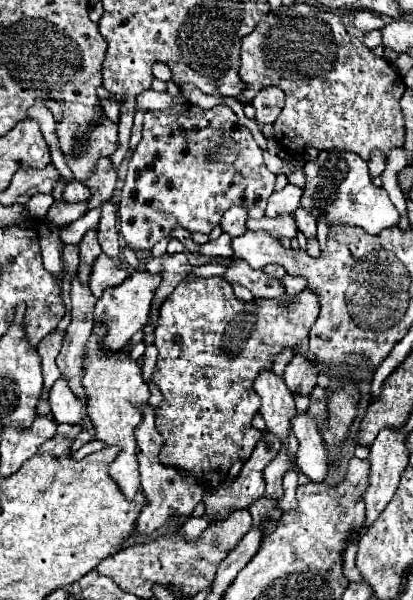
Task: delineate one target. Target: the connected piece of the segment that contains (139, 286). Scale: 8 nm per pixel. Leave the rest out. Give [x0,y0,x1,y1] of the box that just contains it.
[94,271,162,351]

